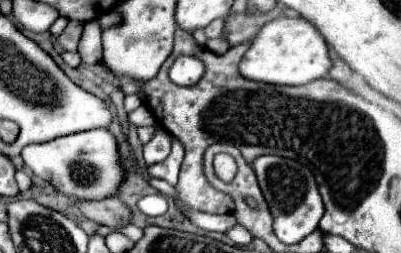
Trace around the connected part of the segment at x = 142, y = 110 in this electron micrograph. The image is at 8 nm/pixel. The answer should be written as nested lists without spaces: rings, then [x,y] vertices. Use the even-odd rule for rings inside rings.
[[[145,105],[128,114],[128,122],[136,126],[152,126],[156,123],[156,119],[152,111]]]

